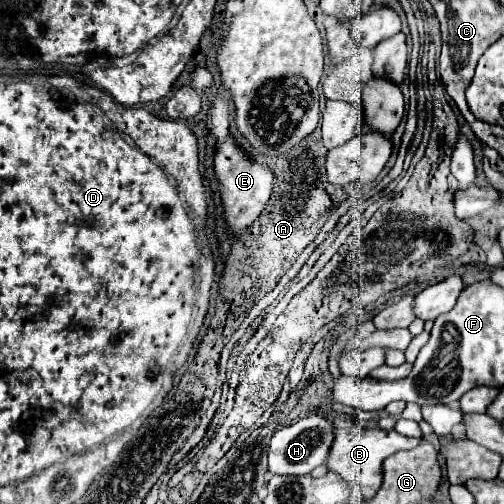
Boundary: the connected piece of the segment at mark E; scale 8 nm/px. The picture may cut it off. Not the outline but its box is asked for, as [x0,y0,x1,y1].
[214,133,274,235]

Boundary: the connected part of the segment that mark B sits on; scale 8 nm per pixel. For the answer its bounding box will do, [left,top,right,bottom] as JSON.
[326,423,422,499]

